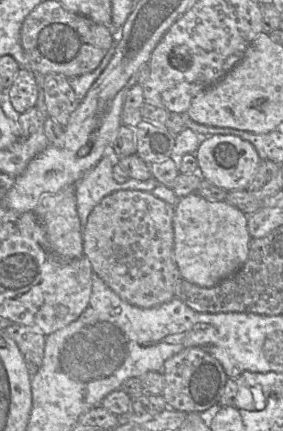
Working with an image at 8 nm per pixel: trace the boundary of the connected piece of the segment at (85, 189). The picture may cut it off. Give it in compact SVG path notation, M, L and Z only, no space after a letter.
M104 156L76 185L75 185L75 197L76 208L80 218L80 224L82 229L85 228L88 217L93 208L99 204L99 202L107 195L118 190L141 190L145 192L152 192L152 190L158 185L158 181L155 178L151 178L146 181L139 181L129 178L125 183L118 183L113 178L113 158Z

